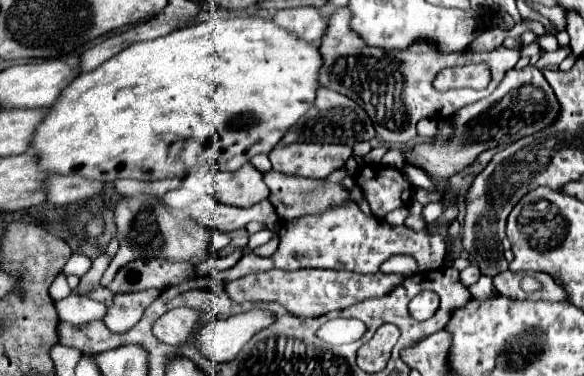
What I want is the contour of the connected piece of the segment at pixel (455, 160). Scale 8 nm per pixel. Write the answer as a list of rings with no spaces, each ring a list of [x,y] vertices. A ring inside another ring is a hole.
[[[536,67],[510,69],[506,71],[502,83],[494,89],[492,95],[456,111],[456,115],[452,117],[456,123],[456,133],[450,141],[416,145],[410,153],[406,153],[406,163],[426,169],[434,179],[446,179],[456,171],[464,169],[466,165],[470,165],[482,151],[500,145],[512,145],[514,141],[548,127],[556,111],[558,111],[558,103],[554,91],[550,89],[540,69]]]

